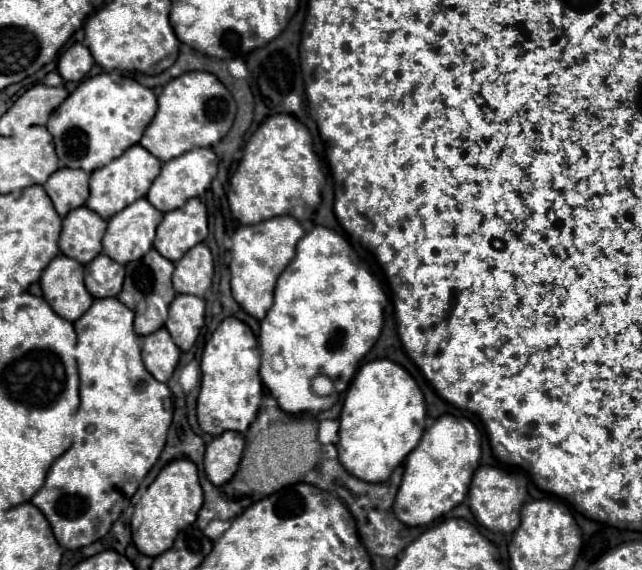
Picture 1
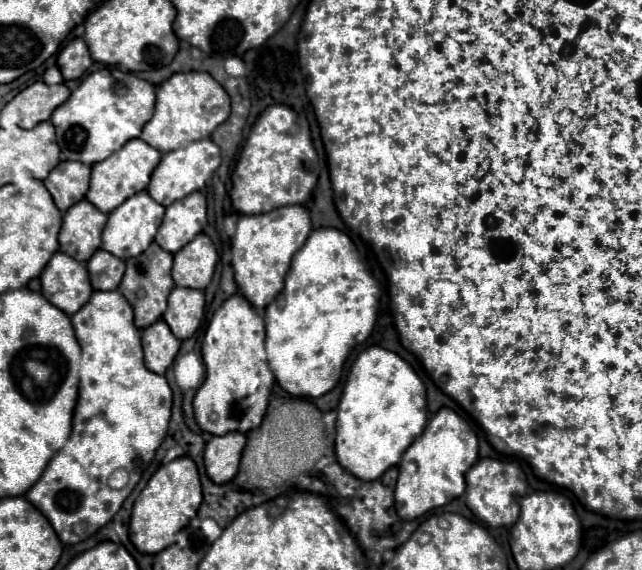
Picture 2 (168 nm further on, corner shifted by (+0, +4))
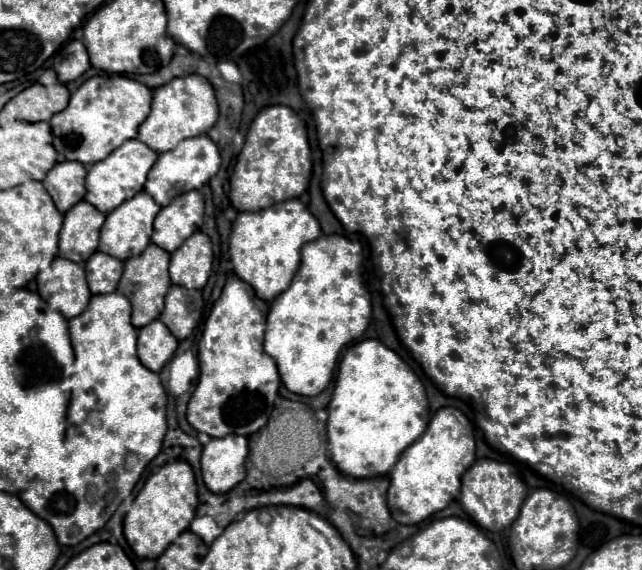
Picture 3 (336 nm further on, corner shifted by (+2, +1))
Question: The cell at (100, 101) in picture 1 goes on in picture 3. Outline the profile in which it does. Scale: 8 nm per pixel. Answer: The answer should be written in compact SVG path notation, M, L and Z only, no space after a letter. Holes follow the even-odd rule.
M92 76L70 96L70 104L60 114L54 114L50 120L56 152L62 160L76 160L82 164L104 160L126 140L136 138L140 122L148 118L150 102L152 90L128 76Z

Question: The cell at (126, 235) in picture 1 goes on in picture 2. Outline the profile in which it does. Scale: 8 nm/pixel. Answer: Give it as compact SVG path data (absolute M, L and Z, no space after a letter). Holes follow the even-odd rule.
M140 191L138 195L132 195L130 199L126 199L126 203L116 207L108 215L108 223L102 233L102 249L112 255L118 255L120 259L130 259L140 255L152 243L158 225L162 221L162 215L164 215L164 207L154 199L150 199L148 191Z

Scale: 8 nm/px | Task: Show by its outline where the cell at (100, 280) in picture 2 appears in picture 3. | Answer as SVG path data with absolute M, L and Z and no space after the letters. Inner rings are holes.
M94 252L86 262L86 280L92 294L114 292L122 276L122 262L104 252Z

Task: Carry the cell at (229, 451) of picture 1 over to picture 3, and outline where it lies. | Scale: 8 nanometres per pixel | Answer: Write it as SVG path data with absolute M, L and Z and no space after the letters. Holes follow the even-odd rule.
M238 434L212 438L202 452L202 480L214 494L228 492L246 474L248 440Z

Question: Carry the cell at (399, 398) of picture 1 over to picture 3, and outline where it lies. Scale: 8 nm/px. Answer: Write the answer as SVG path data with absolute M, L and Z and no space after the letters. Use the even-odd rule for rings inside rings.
M362 340L346 350L326 410L332 462L352 478L388 476L400 454L420 438L430 420L424 384L396 352L378 340Z

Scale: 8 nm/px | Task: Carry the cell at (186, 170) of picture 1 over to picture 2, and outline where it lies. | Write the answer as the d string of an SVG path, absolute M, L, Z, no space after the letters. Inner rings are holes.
M212 139L194 141L186 147L180 147L162 155L162 161L154 169L146 191L152 195L154 201L168 207L170 203L186 197L188 193L202 189L206 181L212 177L212 173L218 169L218 165L220 165L220 147Z

